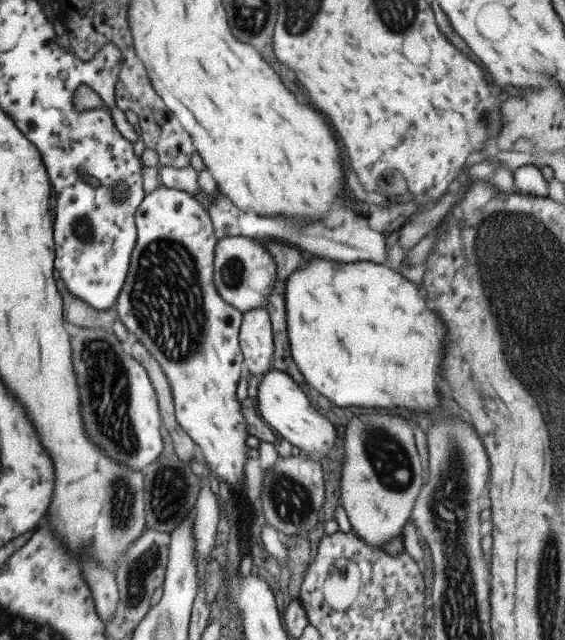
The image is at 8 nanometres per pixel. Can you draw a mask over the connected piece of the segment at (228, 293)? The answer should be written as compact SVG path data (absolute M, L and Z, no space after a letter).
M244 237L221 238L215 247L213 281L225 303L241 313L264 308L276 278L276 265L270 253L258 240Z

